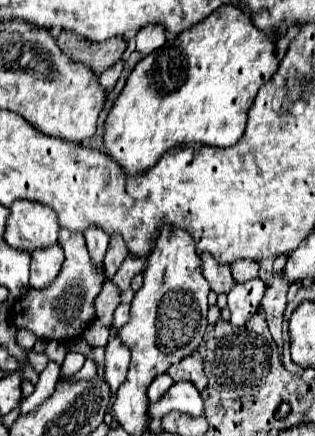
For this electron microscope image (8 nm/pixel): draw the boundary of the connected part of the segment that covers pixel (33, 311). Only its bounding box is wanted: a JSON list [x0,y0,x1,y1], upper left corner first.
[10,229,104,341]

